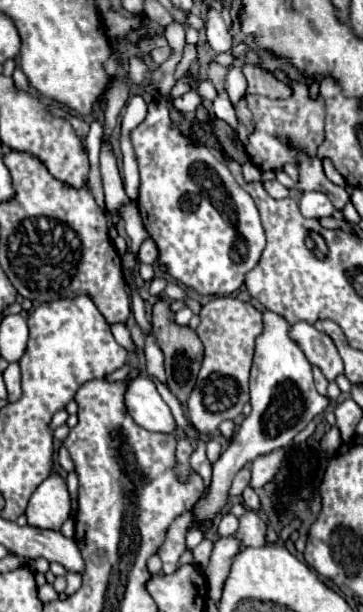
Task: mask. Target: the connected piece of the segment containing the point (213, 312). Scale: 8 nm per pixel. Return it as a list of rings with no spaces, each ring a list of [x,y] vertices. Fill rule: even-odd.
[[[215,297],[203,305],[201,325],[197,335],[205,345],[205,359],[197,377],[197,385],[187,399],[189,419],[201,435],[211,435],[221,421],[241,415],[243,405],[249,401],[249,369],[253,361],[255,337],[263,331],[261,313],[235,297]],[[235,381],[235,387],[233,387]]]

